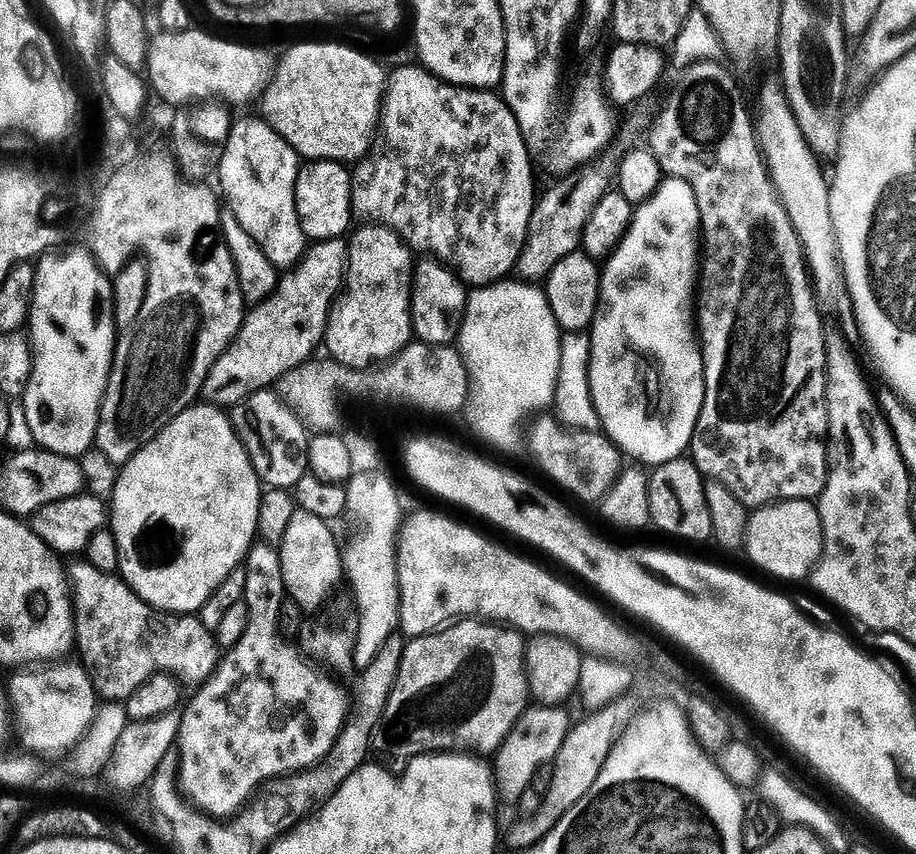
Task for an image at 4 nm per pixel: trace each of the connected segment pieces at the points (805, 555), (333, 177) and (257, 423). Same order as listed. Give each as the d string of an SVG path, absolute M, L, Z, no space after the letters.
M782 500L757 508L748 517L748 556L764 572L780 580L800 580L809 575L824 549L820 509L810 500Z
M313 160L305 163L300 169L296 179L296 209L304 235L309 241L344 238L349 235L353 227L354 180L352 181L351 174L344 168L347 167L339 160Z
M275 391L255 392L235 408L231 409L230 419L244 449L248 451L250 462L258 474L261 485L268 488L295 489L302 482L308 470L308 442L310 432L299 419L279 399Z

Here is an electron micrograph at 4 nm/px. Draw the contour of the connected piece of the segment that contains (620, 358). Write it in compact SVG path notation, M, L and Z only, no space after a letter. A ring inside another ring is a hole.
M665 178L660 181L660 189L645 204L635 209L632 225L626 238L616 251L608 257L602 268L600 277L600 307L590 329L592 353L588 378L590 380L590 394L600 419L600 426L605 436L620 449L625 457L639 462L641 465L652 464L659 466L671 460L683 457L691 449L692 435L704 405L704 353L700 347L697 329L694 327L694 301L698 296L698 261L702 256L702 233L700 231L700 211L698 202L694 198L694 190L685 180Z

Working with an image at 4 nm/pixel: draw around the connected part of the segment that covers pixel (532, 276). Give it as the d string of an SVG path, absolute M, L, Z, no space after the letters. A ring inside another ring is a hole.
M587 172L579 173L572 178L577 178L576 180L569 179L557 183L560 185L545 195L543 193L537 201L536 208L532 212L523 252L516 263L515 273L523 283L536 284L545 281L562 258L568 257L581 247L586 222L596 208L597 202L610 188L607 178L602 173Z

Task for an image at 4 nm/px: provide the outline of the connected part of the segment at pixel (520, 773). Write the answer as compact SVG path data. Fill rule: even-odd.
M529 706L518 718L502 746L494 754L494 789L501 801L516 804L524 796L524 791L532 784L532 779L539 774L540 768L547 769L562 750L570 731L568 716L563 707L545 708Z

